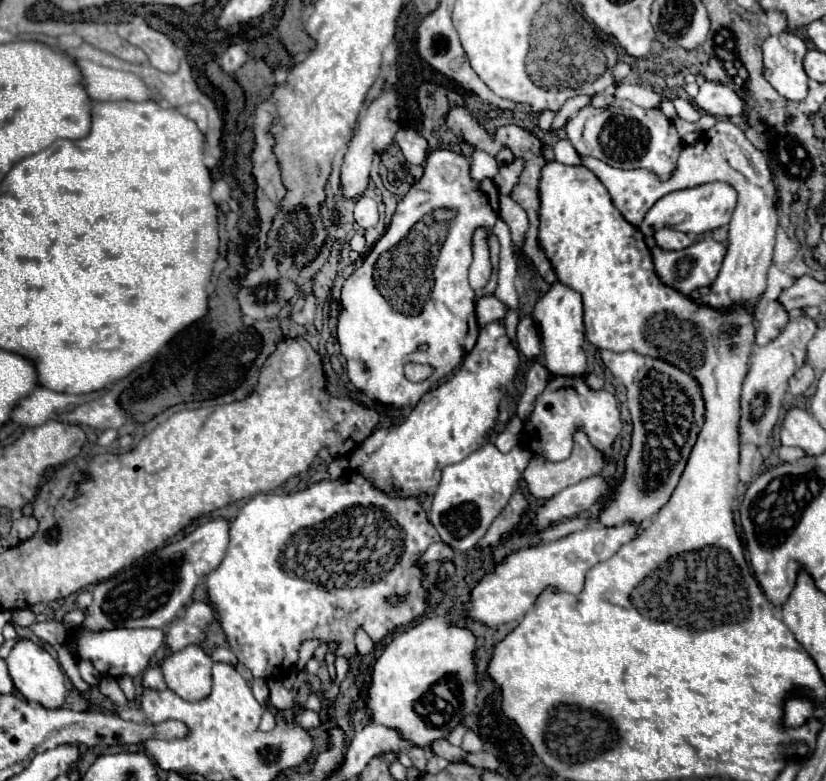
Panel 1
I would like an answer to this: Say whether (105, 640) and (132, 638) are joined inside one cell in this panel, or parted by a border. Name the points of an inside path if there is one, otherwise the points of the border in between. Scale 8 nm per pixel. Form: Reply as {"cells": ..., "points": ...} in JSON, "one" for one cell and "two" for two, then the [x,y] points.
{"cells":"one","points":[[118,638]]}

